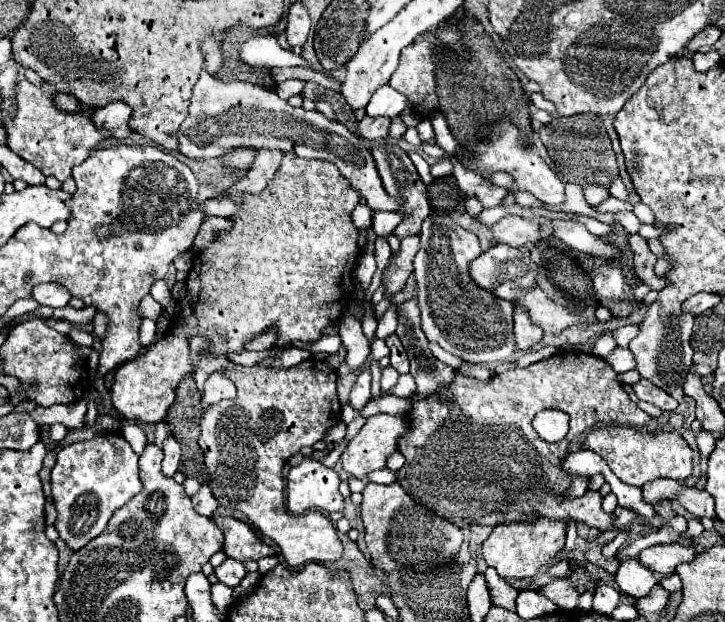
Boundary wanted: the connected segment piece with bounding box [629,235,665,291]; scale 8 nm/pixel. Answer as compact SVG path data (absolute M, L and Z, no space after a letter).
M629 235L629 245L635 253L635 273L639 275L642 283L651 285L651 289L663 289L665 287L665 279L657 279L654 273L654 265L657 256L651 252L647 241L641 235Z

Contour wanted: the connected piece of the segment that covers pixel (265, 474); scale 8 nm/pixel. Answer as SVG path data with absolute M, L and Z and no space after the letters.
M265 357L251 367L229 365L223 369L223 373L237 385L237 397L211 405L201 417L199 445L205 453L209 485L213 489L215 499L223 507L243 511L249 517L249 521L265 537L273 539L281 547L281 553L287 565L303 567L305 563L311 563L311 561L321 561L321 563L337 561L343 555L343 547L333 523L323 513L291 515L285 507L283 479L281 479L281 469L291 455L299 453L301 447L311 447L323 437L323 433L329 427L339 423L341 405L335 393L337 373L333 369L319 371L319 365L313 359L303 361L303 365L297 365L291 369L271 369L269 363L271 363L271 357Z

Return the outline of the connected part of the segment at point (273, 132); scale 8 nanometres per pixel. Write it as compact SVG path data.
M201 71L197 85L193 87L189 115L181 123L179 153L191 159L221 157L231 147L275 147L295 153L303 159L323 159L339 167L339 171L351 181L351 185L367 199L371 209L397 211L403 199L393 199L381 185L375 159L365 139L353 135L343 123L327 119L319 111L305 111L291 107L279 99L275 91L241 81L221 81L207 71Z

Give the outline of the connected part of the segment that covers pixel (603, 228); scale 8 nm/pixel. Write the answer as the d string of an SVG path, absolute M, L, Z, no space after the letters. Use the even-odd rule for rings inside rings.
M569 215L569 219L571 221L577 221L577 223L581 223L581 225L585 225L593 235L607 235L609 233L609 225L603 225L603 223L599 223L599 221L595 221L595 219L589 219L589 217L581 217L581 215Z

